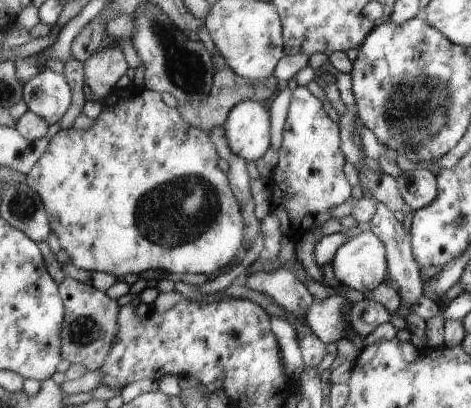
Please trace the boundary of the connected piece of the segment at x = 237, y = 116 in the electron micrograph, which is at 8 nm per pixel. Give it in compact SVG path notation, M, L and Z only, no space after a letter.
M237 103L222 127L230 151L247 162L259 160L270 147L271 112L263 103Z

